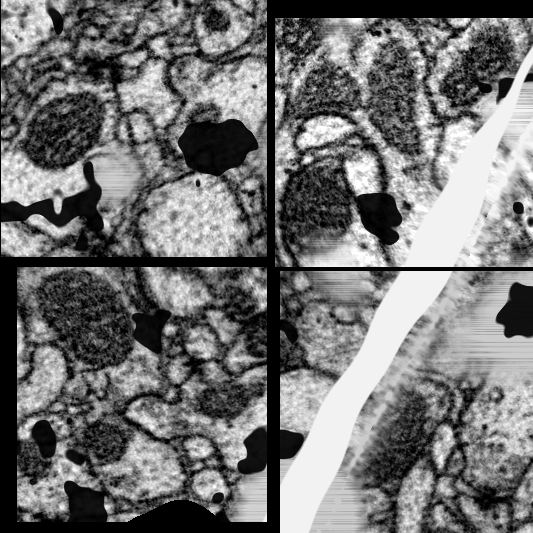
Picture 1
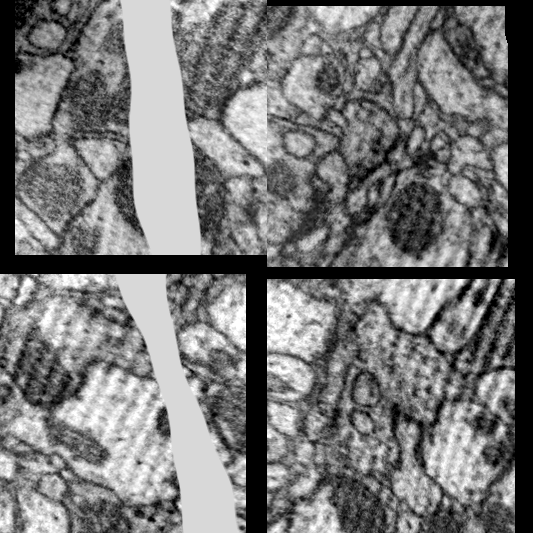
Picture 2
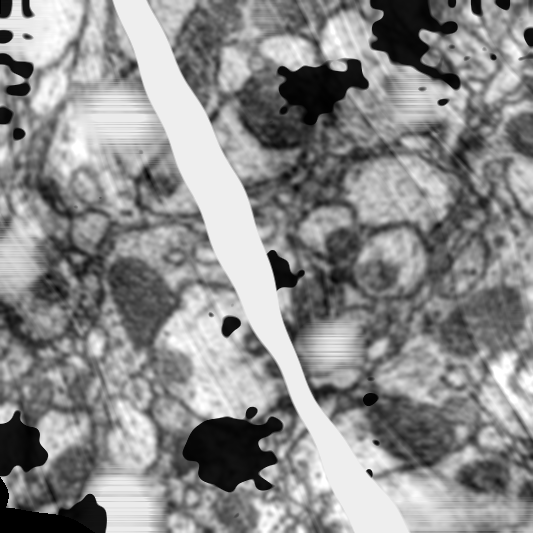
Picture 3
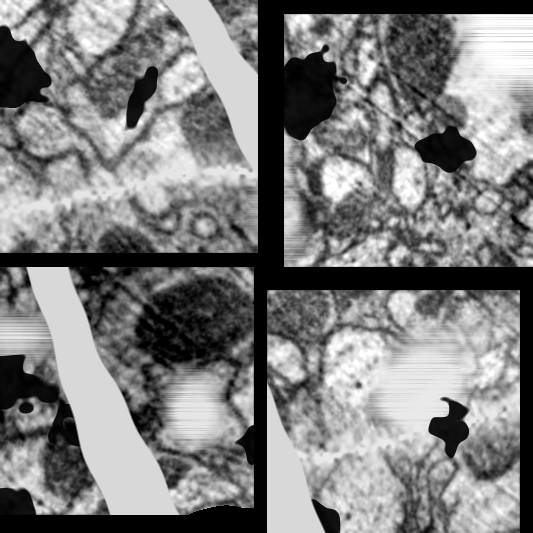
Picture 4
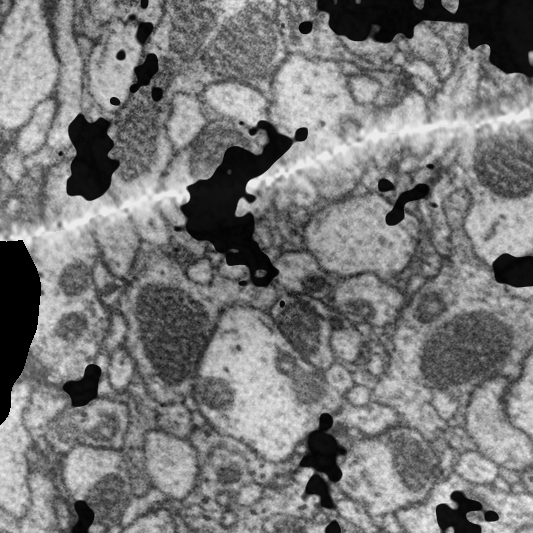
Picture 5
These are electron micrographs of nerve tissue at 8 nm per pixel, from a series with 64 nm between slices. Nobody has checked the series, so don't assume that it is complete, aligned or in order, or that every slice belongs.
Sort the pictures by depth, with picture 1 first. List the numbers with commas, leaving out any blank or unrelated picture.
1, 4, 5, 3, 2

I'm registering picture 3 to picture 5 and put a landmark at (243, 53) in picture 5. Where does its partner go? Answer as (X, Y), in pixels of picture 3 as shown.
(300, 2)

